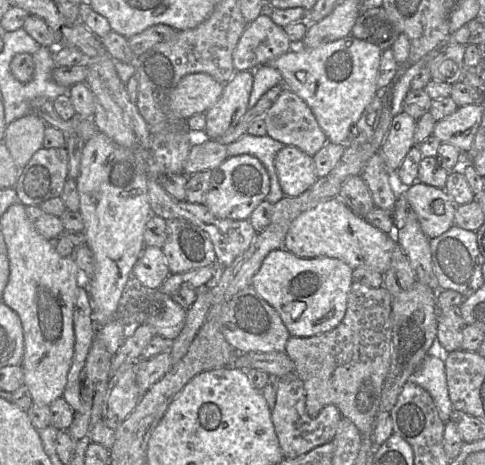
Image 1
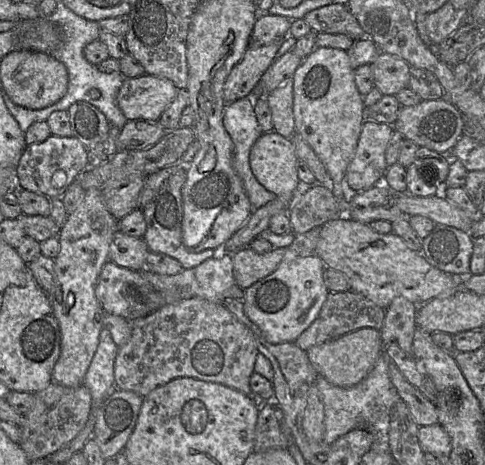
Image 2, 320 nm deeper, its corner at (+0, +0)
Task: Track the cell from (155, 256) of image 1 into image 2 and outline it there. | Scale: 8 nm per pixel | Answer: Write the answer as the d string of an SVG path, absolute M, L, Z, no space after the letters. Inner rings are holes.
M118 230L110 243L109 260L120 267L140 271L145 268L149 252L143 238L128 236Z

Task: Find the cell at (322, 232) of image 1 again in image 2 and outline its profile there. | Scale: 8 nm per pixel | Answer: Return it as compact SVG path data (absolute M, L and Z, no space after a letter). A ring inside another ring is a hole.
M339 217L324 223L320 227L320 237L315 253L321 258L326 267L344 273L350 281L351 290L357 292L386 309L394 298L404 297L411 302L421 305L433 298L450 296L463 288L464 276L449 274L433 266L426 257L412 250L402 238L394 233L380 234L369 224L352 220L348 217Z

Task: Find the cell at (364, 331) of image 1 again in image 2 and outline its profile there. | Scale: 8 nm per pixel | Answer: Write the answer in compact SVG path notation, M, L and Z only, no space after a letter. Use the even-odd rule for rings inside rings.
M354 291L330 292L323 304L318 317L313 323L294 341L301 349L307 351L309 348L321 343L335 340L350 332L361 328L374 328L381 330L384 324L386 309L376 305Z

